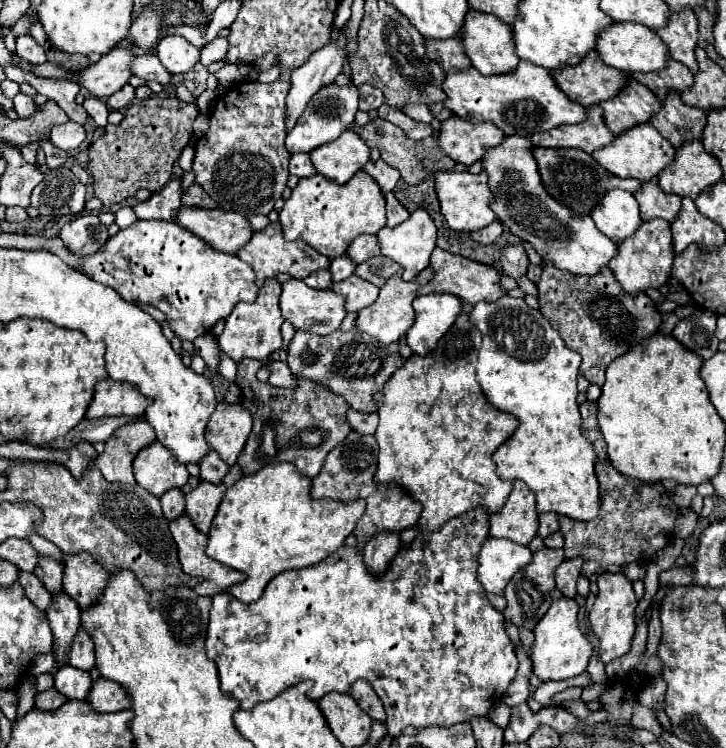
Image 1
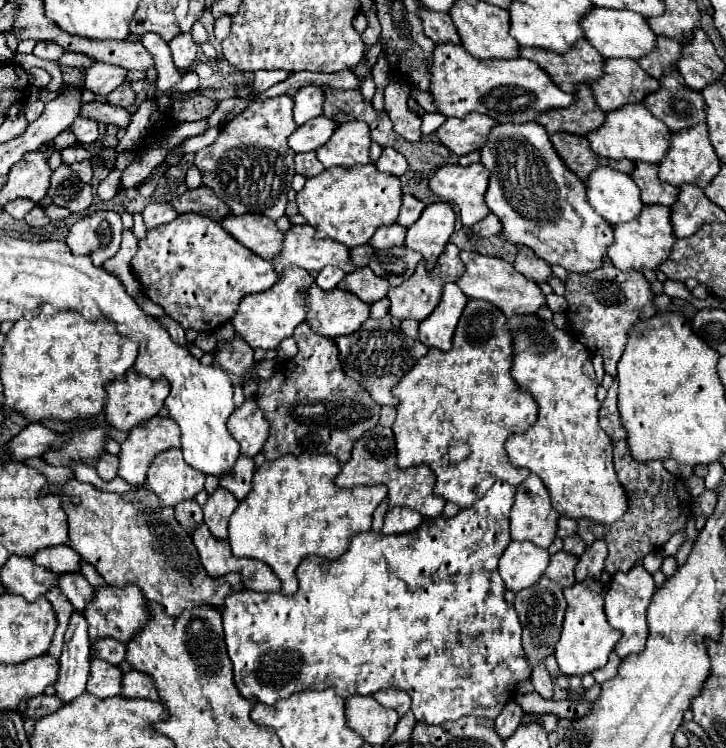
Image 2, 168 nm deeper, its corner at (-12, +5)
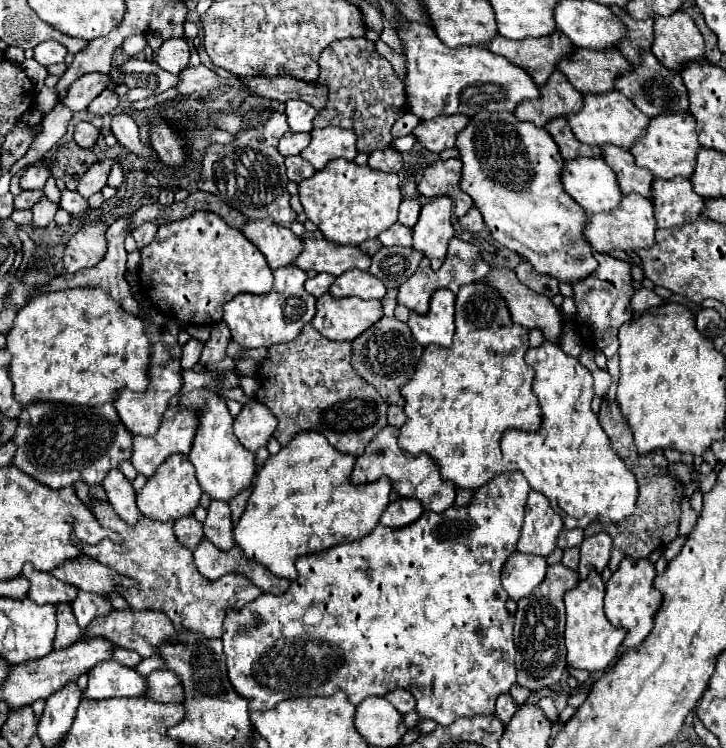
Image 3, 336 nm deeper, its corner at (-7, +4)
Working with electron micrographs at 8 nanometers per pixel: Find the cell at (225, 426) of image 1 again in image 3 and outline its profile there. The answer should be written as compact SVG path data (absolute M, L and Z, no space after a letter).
M247 401L241 413L233 419L233 431L239 443L247 451L257 451L265 447L277 427L277 419L267 413L267 409L257 401Z

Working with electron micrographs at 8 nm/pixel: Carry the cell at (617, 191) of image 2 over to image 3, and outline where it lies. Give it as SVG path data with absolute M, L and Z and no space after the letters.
M601 159L565 161L561 181L565 191L585 209L587 215L609 213L619 207L623 191L615 171Z

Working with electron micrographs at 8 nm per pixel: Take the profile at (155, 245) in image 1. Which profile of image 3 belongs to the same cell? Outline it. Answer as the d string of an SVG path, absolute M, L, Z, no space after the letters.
M195 211L193 215L159 225L159 231L151 245L141 249L139 279L143 295L169 319L195 325L219 323L223 317L223 305L239 293L267 293L273 287L273 271L269 269L263 253L243 237L239 229L229 227L215 213Z

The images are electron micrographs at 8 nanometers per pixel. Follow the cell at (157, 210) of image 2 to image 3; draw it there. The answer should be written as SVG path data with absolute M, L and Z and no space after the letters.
M145 221L143 225L139 225L135 231L133 231L133 239L137 241L137 245L139 247L145 247L145 245L149 245L151 241L153 241L153 237L155 237L155 233L157 233L157 223L149 223L149 221Z

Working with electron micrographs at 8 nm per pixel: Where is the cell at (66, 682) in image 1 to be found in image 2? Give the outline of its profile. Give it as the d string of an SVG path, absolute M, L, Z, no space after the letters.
M100 658L92 660L88 676L88 692L96 698L108 698L122 694L122 670Z

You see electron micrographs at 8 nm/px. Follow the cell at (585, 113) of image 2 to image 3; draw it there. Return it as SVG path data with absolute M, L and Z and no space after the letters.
M555 71L547 81L547 87L541 87L541 97L521 103L515 109L519 121L531 121L537 127L545 127L551 119L569 117L583 107L583 95L567 81L561 71Z

